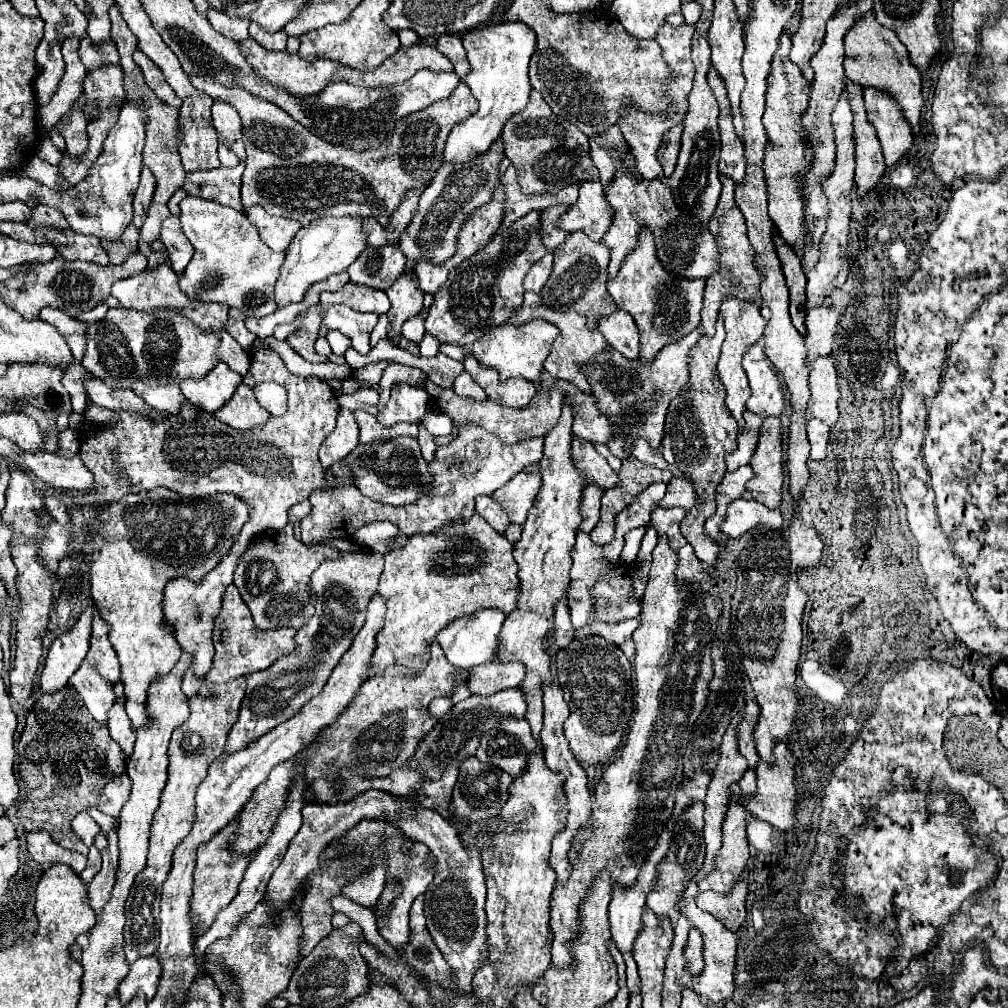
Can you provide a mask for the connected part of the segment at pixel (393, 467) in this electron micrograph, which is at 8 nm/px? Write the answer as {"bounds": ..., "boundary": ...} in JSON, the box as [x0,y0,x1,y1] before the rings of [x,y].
{"bounds":[346,438,434,506],"boundary":[[[396,438],[396,440],[376,440],[372,444],[358,444],[350,456],[346,456],[348,464],[352,464],[354,482],[360,492],[376,502],[390,506],[406,506],[416,504],[422,496],[428,496],[432,490],[434,476],[428,472],[428,464],[420,456],[420,446],[416,438]]]}

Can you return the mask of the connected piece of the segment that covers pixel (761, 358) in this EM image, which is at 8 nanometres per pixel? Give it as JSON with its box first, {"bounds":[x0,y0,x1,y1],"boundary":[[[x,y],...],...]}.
{"bounds":[742,344,786,416],"boundary":[[[754,344],[744,354],[742,364],[748,376],[750,388],[752,388],[752,396],[748,398],[746,408],[750,412],[764,412],[768,416],[780,416],[786,408],[784,392],[764,350],[758,344]]]}

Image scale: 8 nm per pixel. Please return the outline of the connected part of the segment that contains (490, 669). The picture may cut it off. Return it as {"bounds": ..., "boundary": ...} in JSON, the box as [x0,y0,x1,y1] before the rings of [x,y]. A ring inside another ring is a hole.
{"bounds":[468,662,524,696],"boundary":[[[488,662],[472,668],[472,680],[468,688],[472,694],[490,696],[504,688],[518,688],[524,682],[524,664],[522,662]]]}

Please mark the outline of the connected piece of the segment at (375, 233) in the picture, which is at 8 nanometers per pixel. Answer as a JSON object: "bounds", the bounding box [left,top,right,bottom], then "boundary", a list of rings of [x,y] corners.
{"bounds":[364,218,388,246],"boundary":[[[364,218],[364,228],[368,228],[368,246],[384,246],[388,244],[388,232],[374,218]]]}

